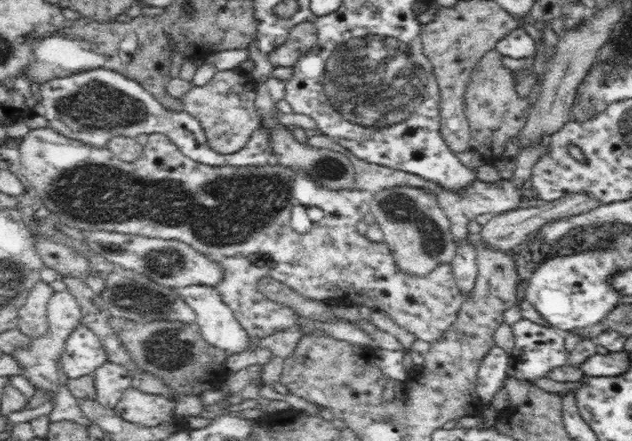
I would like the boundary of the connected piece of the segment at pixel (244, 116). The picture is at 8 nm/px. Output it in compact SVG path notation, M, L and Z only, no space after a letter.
M219 70L207 84L193 86L193 89L189 89L180 100L183 111L197 118L205 130L208 143L218 153L237 152L239 147L247 144L252 133L261 126L254 104L255 91L245 74Z

